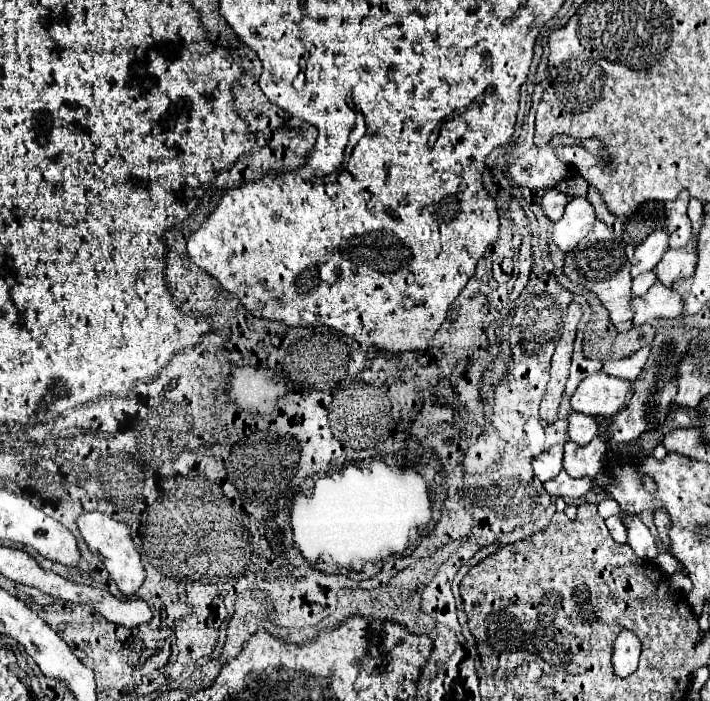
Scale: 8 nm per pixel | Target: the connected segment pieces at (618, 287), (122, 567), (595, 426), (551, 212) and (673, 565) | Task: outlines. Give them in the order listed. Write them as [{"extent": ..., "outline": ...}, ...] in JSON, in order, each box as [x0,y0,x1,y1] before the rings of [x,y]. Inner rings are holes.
[{"extent":[565,222,635,324],"outline":[[[597,222],[593,232],[587,234],[577,246],[575,250],[567,252],[565,258],[565,274],[575,282],[575,284],[583,284],[585,288],[593,290],[601,304],[609,310],[611,322],[619,324],[625,322],[633,316],[631,312],[631,300],[633,300],[633,292],[631,292],[631,284],[633,284],[633,276],[629,274],[631,268],[631,256],[633,256],[635,248],[631,244],[621,244],[617,242],[617,238],[613,236],[611,228],[605,222]]]},{"extent":[77,512,145,596],"outline":[[[87,512],[87,514],[79,516],[77,526],[79,526],[79,532],[81,532],[83,540],[87,542],[87,546],[103,560],[103,564],[109,570],[111,578],[115,580],[117,588],[125,596],[133,596],[145,580],[145,568],[143,568],[143,562],[141,562],[137,548],[135,548],[131,528],[123,522],[117,522],[105,514],[101,514],[101,512]]]},{"extent":[569,412,599,446],"outline":[[[573,412],[569,418],[569,440],[573,440],[579,446],[589,444],[595,436],[599,436],[599,422],[595,416],[587,416],[581,412]]]},{"extent":[541,188,571,222],"outline":[[[557,188],[547,190],[545,196],[541,198],[541,204],[545,208],[547,218],[551,218],[553,222],[559,222],[559,216],[563,216],[563,208],[565,208],[565,204],[569,204],[569,200],[571,200],[571,196],[559,192]]]},{"extent":[655,554,677,574],"outline":[[[659,554],[659,556],[655,558],[655,562],[661,566],[661,570],[663,570],[665,574],[673,574],[673,572],[677,570],[677,562],[675,562],[675,558],[673,558],[671,554]]]}]

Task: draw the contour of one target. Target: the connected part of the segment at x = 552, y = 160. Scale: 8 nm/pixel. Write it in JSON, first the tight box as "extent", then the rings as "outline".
{"extent":[509,136,575,188],"outline":[[[555,136],[553,142],[545,148],[535,148],[533,152],[525,152],[509,166],[509,174],[517,186],[525,188],[549,188],[571,176],[571,166],[557,160],[553,154],[553,146],[557,144],[573,144],[575,140],[565,136]]]}

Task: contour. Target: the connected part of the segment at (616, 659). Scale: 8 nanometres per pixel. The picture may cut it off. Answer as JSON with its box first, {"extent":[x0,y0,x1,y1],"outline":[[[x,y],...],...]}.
{"extent":[612,630,641,676],"outline":[[[621,630],[613,646],[612,664],[616,675],[629,676],[635,672],[638,667],[639,654],[641,654],[639,638],[629,630]]]}

